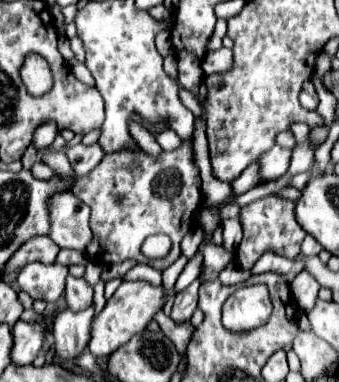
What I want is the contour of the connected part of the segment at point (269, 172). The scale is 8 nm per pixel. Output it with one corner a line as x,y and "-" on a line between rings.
274,146
270,152
262,154
258,162
260,162
262,182
276,180
276,178
280,178
280,176
288,170
290,150
284,150
284,148
280,148
280,146

